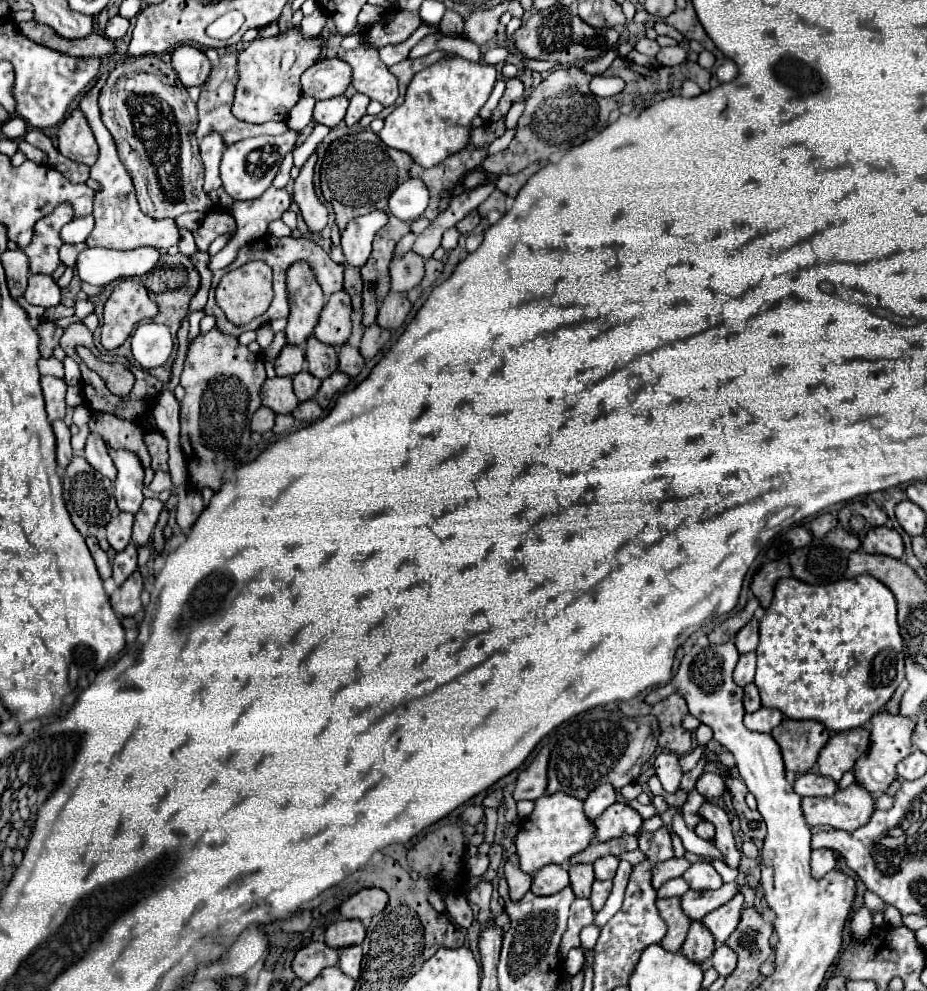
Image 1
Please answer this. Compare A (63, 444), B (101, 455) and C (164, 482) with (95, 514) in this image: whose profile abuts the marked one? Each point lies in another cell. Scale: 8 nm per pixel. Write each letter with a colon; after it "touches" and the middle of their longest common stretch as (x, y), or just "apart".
A: touches (67, 464)
B: touches (96, 470)
C: apart

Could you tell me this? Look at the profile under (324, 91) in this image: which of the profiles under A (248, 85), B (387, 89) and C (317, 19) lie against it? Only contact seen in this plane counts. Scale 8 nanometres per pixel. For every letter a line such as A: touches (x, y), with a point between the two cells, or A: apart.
A: touches (302, 73)
B: touches (349, 65)
C: apart

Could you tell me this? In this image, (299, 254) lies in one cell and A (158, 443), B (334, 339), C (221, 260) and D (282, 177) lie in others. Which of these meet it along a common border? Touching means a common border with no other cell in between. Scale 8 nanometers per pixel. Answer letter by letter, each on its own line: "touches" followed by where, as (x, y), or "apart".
A: apart
B: touches (334, 293)
C: touches (239, 250)
D: apart

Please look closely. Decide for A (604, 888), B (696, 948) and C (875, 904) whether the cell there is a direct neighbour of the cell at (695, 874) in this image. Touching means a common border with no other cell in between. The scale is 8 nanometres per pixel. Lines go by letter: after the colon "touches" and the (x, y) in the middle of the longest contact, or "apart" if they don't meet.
A: apart
B: apart
C: apart

